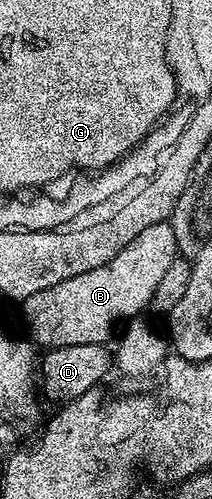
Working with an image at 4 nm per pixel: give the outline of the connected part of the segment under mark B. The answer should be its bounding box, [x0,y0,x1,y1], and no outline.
[23,222,177,349]

